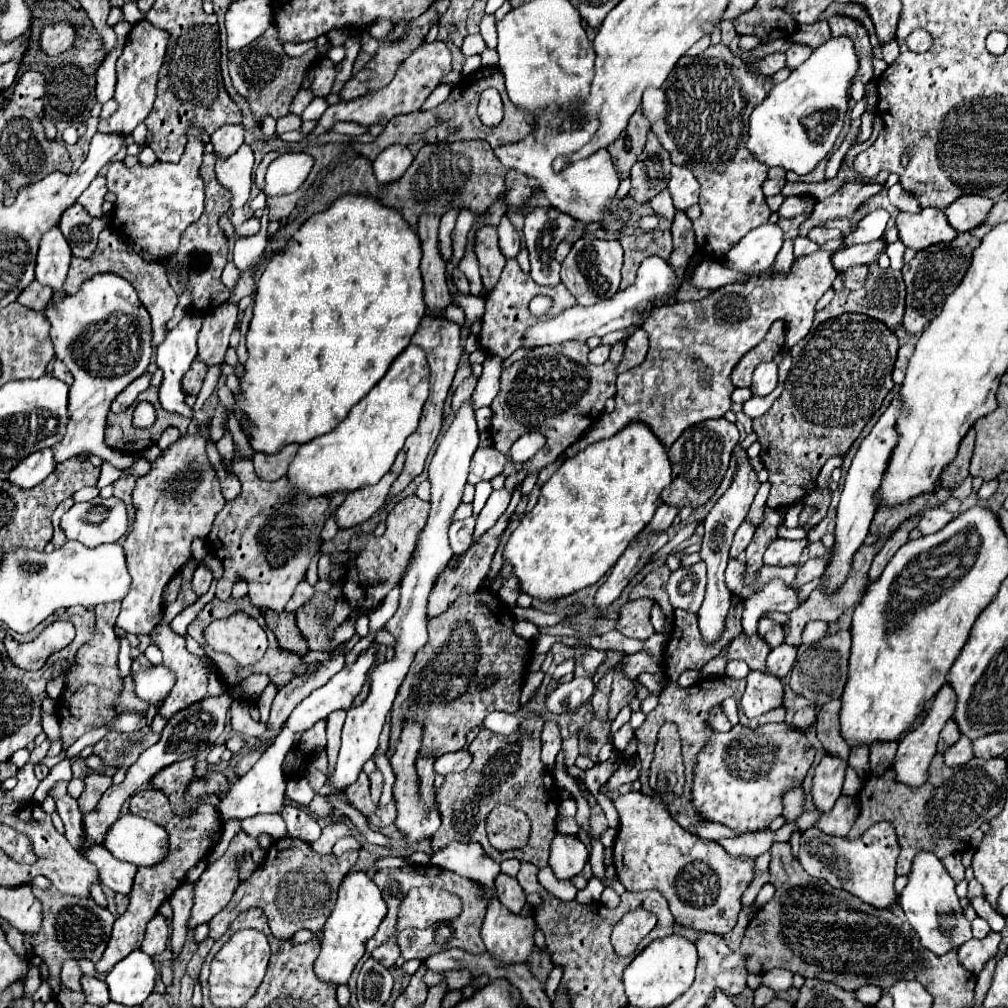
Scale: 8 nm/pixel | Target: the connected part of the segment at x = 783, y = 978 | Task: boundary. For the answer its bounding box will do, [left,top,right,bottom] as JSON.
[762,968,792,992]

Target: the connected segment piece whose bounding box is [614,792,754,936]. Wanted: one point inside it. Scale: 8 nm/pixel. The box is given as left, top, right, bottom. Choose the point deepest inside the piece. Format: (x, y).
(703, 884)

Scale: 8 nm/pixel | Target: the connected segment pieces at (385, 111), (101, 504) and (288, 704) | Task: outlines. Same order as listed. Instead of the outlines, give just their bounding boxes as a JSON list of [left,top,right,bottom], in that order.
[[312,40,452,134],[60,498,128,548],[266,652,344,736]]

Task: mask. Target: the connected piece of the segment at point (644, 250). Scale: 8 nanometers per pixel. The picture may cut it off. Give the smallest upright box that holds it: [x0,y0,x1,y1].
[618,230,672,288]

